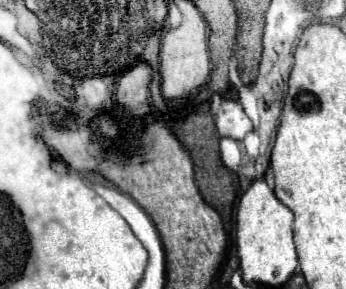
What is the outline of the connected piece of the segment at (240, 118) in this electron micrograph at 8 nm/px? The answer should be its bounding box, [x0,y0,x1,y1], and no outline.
[216,99,252,141]

